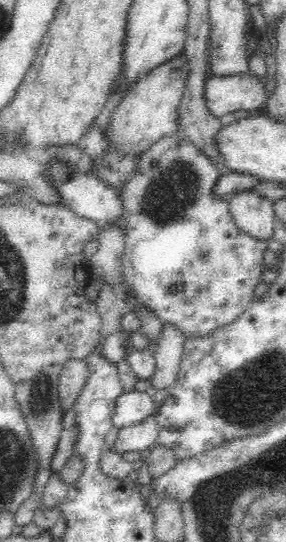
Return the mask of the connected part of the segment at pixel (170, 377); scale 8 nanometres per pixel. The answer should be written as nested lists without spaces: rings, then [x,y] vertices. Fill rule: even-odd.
[[[163,326],[163,337],[155,351],[157,371],[151,378],[151,385],[156,389],[170,388],[176,380],[180,368],[180,357],[183,351],[183,342],[186,340],[173,326]]]

